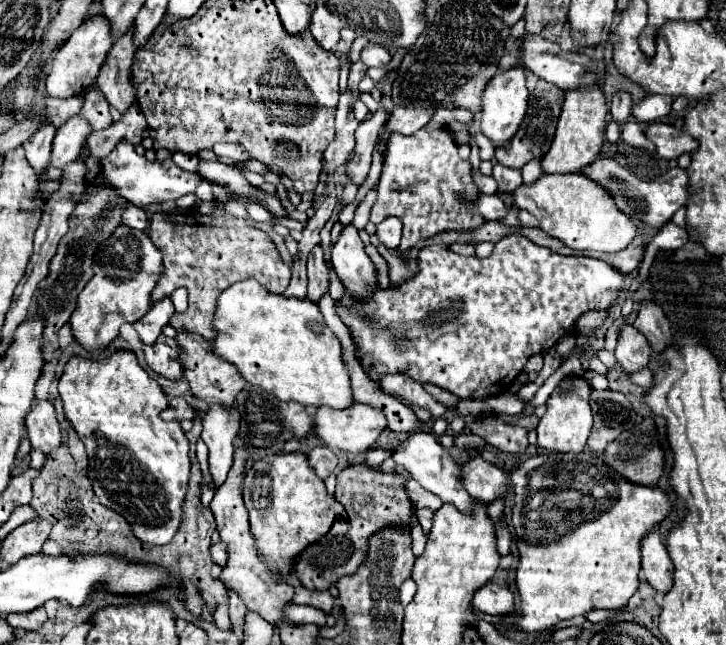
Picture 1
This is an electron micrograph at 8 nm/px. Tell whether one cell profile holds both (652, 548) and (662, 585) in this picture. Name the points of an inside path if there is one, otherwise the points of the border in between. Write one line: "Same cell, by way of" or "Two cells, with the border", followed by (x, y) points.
Same cell, by way of (661, 567)

